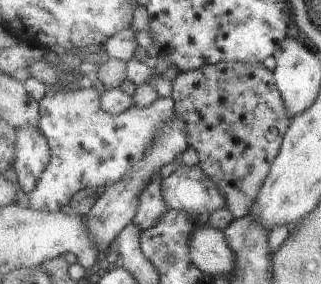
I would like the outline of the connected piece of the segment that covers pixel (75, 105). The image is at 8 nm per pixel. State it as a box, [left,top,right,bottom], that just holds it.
[28,84,177,213]

